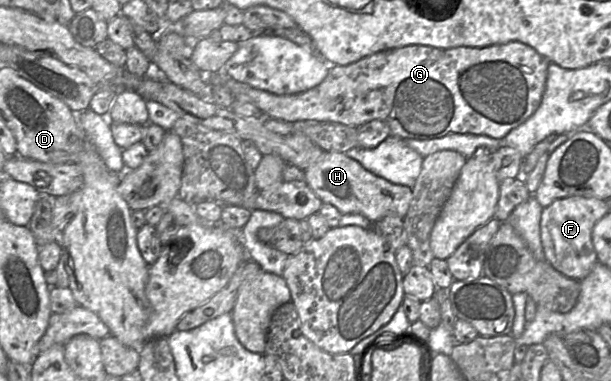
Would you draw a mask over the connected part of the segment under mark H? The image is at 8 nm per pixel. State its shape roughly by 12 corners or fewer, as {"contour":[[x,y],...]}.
{"contour":[[340,152],[304,170],[322,203],[372,224],[405,218],[412,189]]}

